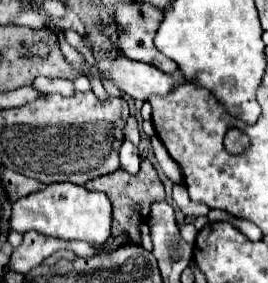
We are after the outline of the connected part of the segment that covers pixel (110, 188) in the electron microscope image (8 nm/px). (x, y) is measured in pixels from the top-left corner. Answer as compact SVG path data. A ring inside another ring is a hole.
M141 160L141 170L135 174L135 176L127 176L125 170L117 170L117 172L111 172L107 176L99 176L95 180L89 180L85 184L87 190L101 190L107 194L107 198L111 200L111 206L113 206L113 218L111 218L111 226L113 226L113 234L109 240L117 238L117 236L127 236L127 242L125 244L141 244L141 226L147 222L149 218L149 212L151 212L151 204L153 202L159 202L159 200L165 200L165 190L163 190L163 184L153 168L153 164L149 160Z

